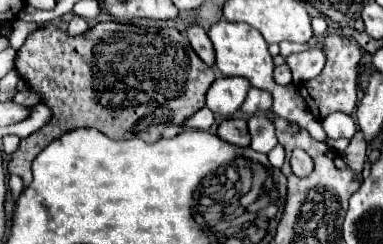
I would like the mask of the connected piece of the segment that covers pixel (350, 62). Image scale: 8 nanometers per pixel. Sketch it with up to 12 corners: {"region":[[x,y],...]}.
{"region":[[326,36],[324,70],[304,84],[316,120],[356,110],[360,48]]}

